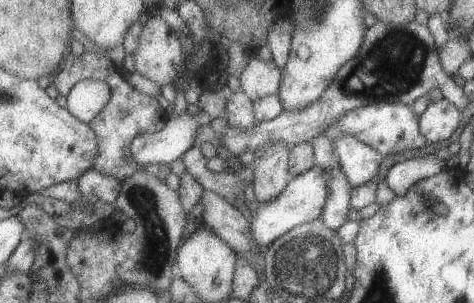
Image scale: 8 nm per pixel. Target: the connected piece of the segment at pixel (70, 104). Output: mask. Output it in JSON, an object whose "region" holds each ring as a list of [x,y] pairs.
{"region":[[[82,79],[67,96],[67,109],[81,121],[89,123],[111,97],[108,84],[100,80]]]}

